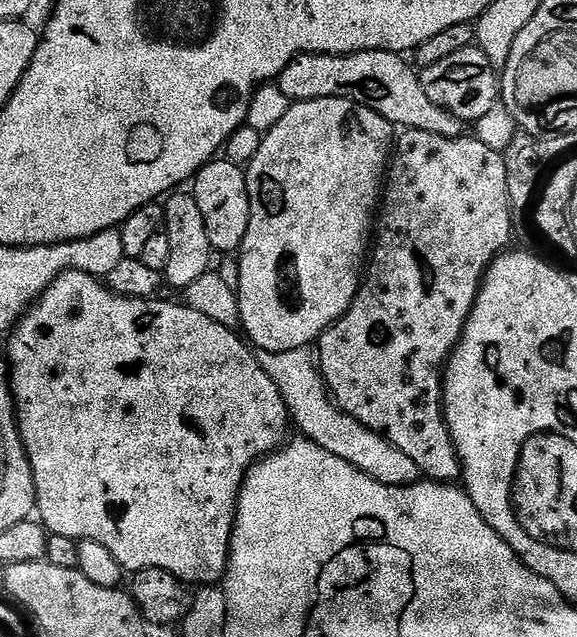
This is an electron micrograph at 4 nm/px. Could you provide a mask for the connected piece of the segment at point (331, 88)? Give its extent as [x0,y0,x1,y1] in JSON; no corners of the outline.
[278,51,465,139]

